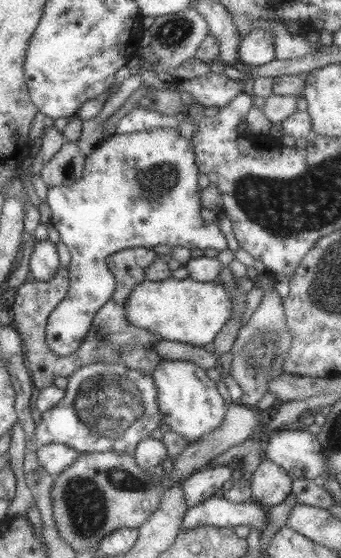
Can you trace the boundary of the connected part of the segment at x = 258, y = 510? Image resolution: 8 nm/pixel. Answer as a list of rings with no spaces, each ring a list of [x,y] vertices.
[[[213,495],[185,510],[181,532],[195,532],[196,528],[203,525],[227,528],[247,525],[260,532],[266,524],[267,509],[267,506],[255,500],[235,503],[227,501],[224,496]]]

